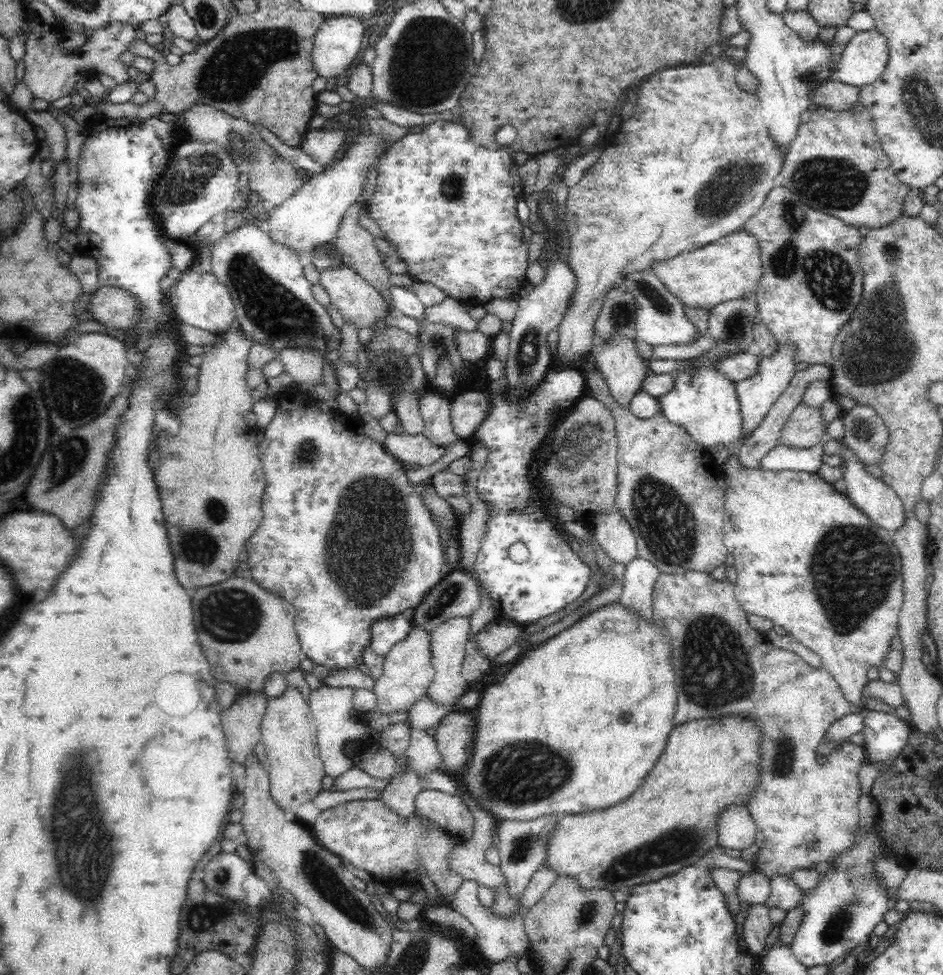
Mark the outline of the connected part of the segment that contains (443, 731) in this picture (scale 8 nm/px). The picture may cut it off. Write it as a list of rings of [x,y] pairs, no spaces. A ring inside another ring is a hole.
[[[456,709],[446,715],[433,735],[433,746],[441,756],[443,770],[456,771],[464,766],[472,740],[472,717],[466,711]]]

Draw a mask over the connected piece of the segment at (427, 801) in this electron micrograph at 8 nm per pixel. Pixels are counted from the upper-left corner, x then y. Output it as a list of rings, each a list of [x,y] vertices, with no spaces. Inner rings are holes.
[[[424,789],[417,794],[414,806],[423,818],[435,822],[447,834],[458,838],[459,842],[472,838],[474,816],[462,803],[461,795]]]

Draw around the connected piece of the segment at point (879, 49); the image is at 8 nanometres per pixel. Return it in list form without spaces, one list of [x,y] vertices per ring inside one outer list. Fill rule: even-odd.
[[[872,28],[857,32],[839,56],[835,79],[843,84],[864,87],[884,72],[889,59],[885,36]]]

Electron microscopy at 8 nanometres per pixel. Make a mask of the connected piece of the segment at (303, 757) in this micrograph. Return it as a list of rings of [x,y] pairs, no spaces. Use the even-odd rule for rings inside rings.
[[[286,686],[282,696],[267,697],[264,703],[266,710],[261,720],[259,742],[266,751],[270,792],[284,818],[296,823],[299,807],[309,804],[322,791],[322,780],[327,779],[317,743],[316,723],[309,703],[291,686]]]

